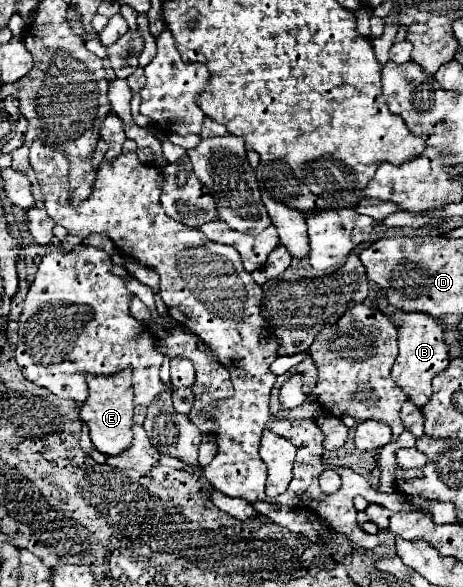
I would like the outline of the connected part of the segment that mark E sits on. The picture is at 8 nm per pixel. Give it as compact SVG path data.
M124 369L124 371L120 371L116 375L108 375L108 377L96 377L96 375L86 377L90 397L80 411L80 419L84 423L88 423L92 443L104 455L120 455L134 441L134 433L132 433L134 391L132 391L132 379L130 377L132 377L130 369Z

